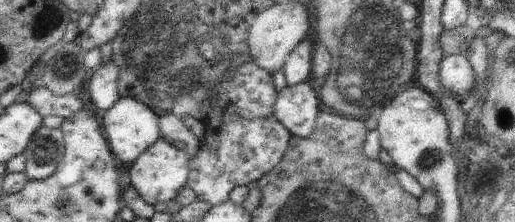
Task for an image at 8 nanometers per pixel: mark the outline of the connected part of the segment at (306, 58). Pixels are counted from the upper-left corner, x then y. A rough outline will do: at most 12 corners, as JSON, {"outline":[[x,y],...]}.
{"outline":[[301,40],[281,70],[288,86],[307,80],[312,72],[311,40]]}

